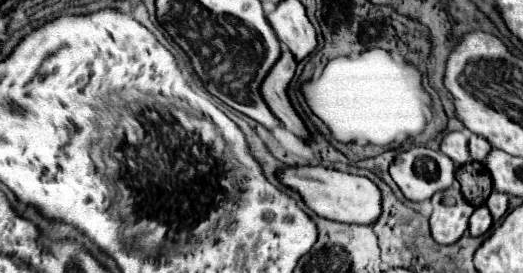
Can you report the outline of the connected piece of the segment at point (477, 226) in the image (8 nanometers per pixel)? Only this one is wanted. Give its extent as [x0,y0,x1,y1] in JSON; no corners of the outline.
[468,205,492,237]

